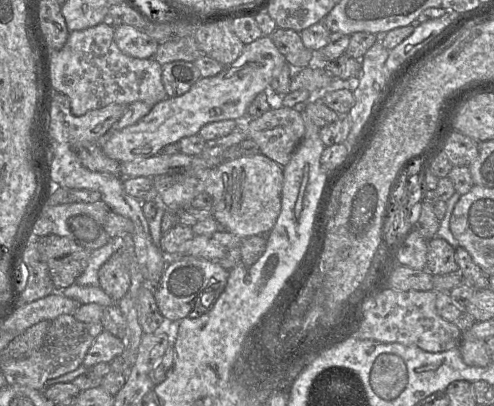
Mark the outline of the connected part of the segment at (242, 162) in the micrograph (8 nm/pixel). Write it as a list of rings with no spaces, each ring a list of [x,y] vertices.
[[[259,153],[223,161],[211,168],[203,190],[213,199],[211,213],[224,229],[241,239],[266,236],[281,211],[283,167]]]

